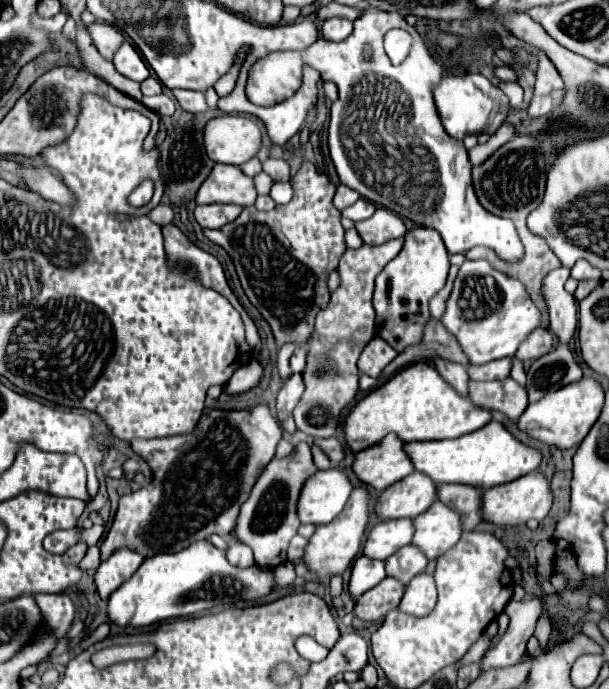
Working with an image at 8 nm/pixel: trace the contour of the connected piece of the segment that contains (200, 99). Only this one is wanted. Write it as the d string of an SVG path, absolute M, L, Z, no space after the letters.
M174 90L174 96L178 100L178 104L186 110L186 112L206 112L206 98L204 92L194 92L194 90Z

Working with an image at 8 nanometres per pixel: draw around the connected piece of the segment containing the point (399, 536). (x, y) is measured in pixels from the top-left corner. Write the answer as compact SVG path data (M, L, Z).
M410 518L380 522L372 528L366 540L364 556L386 560L394 552L398 552L402 546L410 544L412 536L414 536L414 522Z

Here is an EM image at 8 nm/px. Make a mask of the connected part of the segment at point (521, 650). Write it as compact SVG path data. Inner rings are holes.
M538 598L528 602L512 600L506 606L506 614L510 616L510 626L494 644L494 648L490 648L482 658L482 670L504 668L522 662L526 656L526 642L534 634L540 612L542 604Z

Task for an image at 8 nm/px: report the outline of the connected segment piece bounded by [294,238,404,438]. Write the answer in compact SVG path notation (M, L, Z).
M394 238L388 240L382 246L362 246L358 250L346 250L344 256L340 258L340 278L342 284L336 292L332 292L330 304L324 308L324 312L318 312L316 316L316 332L308 344L308 364L306 364L306 372L304 382L306 382L306 392L298 404L298 408L294 410L294 420L300 432L312 436L312 438L332 438L338 434L340 428L340 420L344 410L356 400L358 394L358 368L356 368L356 360L360 356L360 352L364 350L364 346L374 338L374 308L372 308L372 292L374 292L374 278L376 274L402 250L404 238Z

